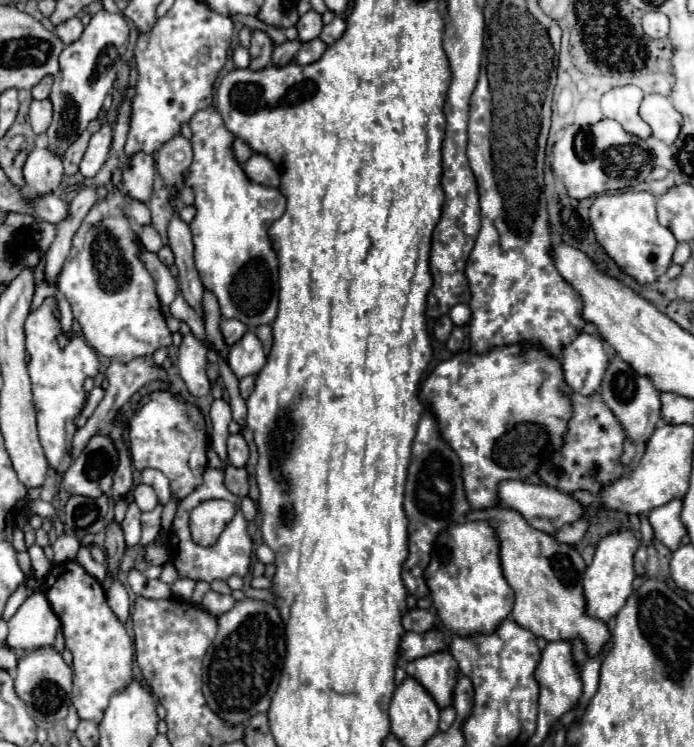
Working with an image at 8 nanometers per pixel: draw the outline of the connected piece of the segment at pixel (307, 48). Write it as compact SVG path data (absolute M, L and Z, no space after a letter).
M315 38L315 40L311 40L311 42L301 44L301 48L299 48L297 56L295 56L295 62L297 62L299 66L313 64L315 60L319 60L319 58L323 56L323 52L325 52L325 50L327 50L327 44L325 44L325 42L321 42L319 38Z

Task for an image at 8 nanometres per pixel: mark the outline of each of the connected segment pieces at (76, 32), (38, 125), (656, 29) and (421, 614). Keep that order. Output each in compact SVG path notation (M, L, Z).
M69 18L67 22L57 26L57 36L61 38L63 44L75 42L81 36L81 32L83 32L83 24L81 24L79 18Z
M33 100L31 102L29 120L31 120L35 134L47 132L49 124L51 124L51 112L53 112L53 106L49 104L49 100Z
M649 12L643 16L643 32L649 38L665 38L669 34L669 18L661 12Z
M409 610L407 616L403 618L403 628L407 632L427 632L427 630L433 630L435 628L435 620L437 620L437 614L433 610Z

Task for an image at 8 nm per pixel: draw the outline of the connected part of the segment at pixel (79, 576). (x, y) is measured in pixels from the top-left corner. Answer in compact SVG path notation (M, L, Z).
M69 560L51 568L45 576L45 596L61 620L65 646L73 654L75 676L71 702L81 720L99 724L111 694L125 688L133 678L133 640L129 638L123 622L109 608L103 586L77 562Z

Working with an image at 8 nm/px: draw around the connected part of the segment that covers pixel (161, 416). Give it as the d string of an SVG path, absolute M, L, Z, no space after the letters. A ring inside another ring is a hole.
M169 390L153 392L129 418L129 448L133 466L137 470L161 470L171 480L175 500L181 502L193 488L197 488L197 484L201 484L201 476L207 468L207 432L203 416L193 404L173 396Z

